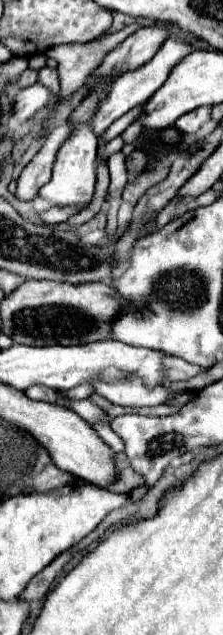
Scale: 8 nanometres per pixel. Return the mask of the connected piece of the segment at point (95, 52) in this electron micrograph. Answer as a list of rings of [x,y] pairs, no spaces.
[[[131,24],[119,32],[105,34],[89,44],[67,44],[47,50],[45,54],[59,62],[57,70],[61,78],[61,92],[55,96],[55,100],[67,98],[69,92],[79,90],[87,82],[87,76],[91,76],[91,70],[99,66],[113,48],[117,48],[131,32],[139,28],[141,24]]]

